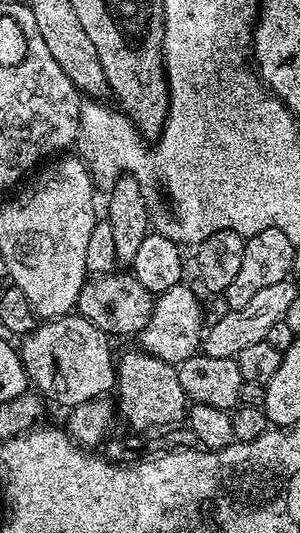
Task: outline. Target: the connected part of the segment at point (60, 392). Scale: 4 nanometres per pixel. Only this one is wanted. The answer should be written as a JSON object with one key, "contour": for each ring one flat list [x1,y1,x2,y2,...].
{"contour":[[78,312,63,314,60,318,50,318,41,321,39,325,29,329,28,333,23,335,21,342,24,343,19,343,18,349,22,364,28,373,29,383,49,403,57,402,65,408,81,406,84,402,91,402,94,398,105,397,109,393,107,390,116,386,118,366,114,361,114,354,112,358,112,346,108,343,111,342,109,335,103,330,90,324,90,320,86,320]]}

